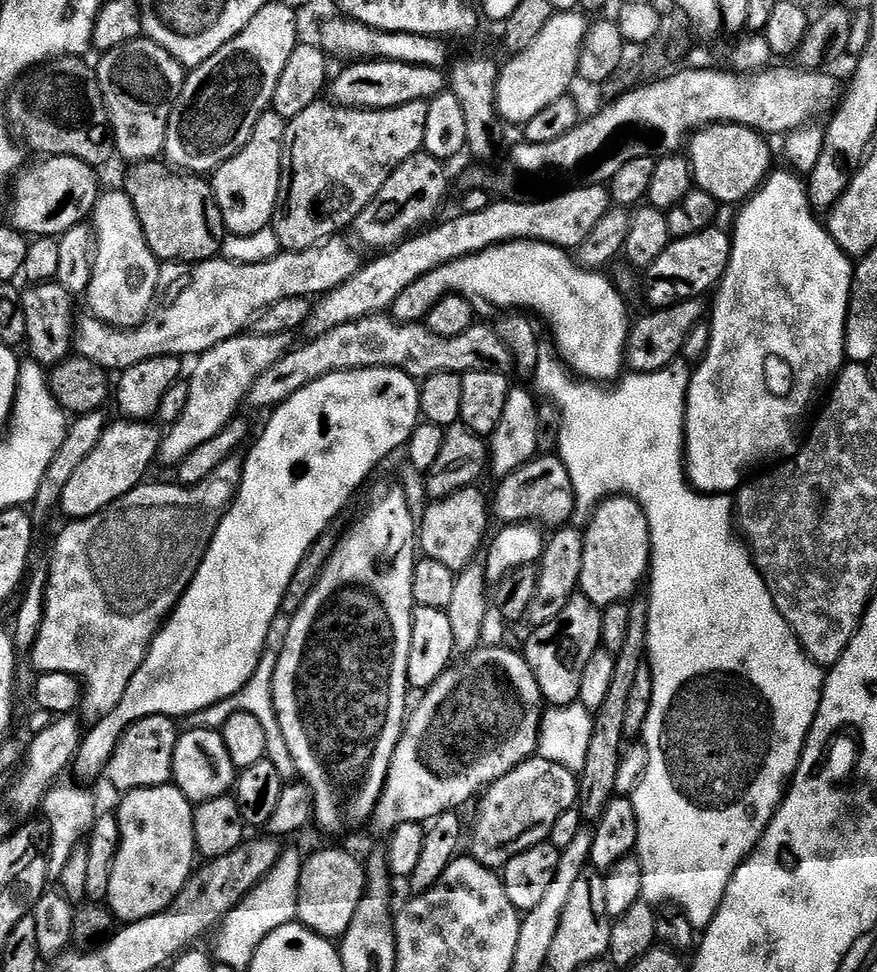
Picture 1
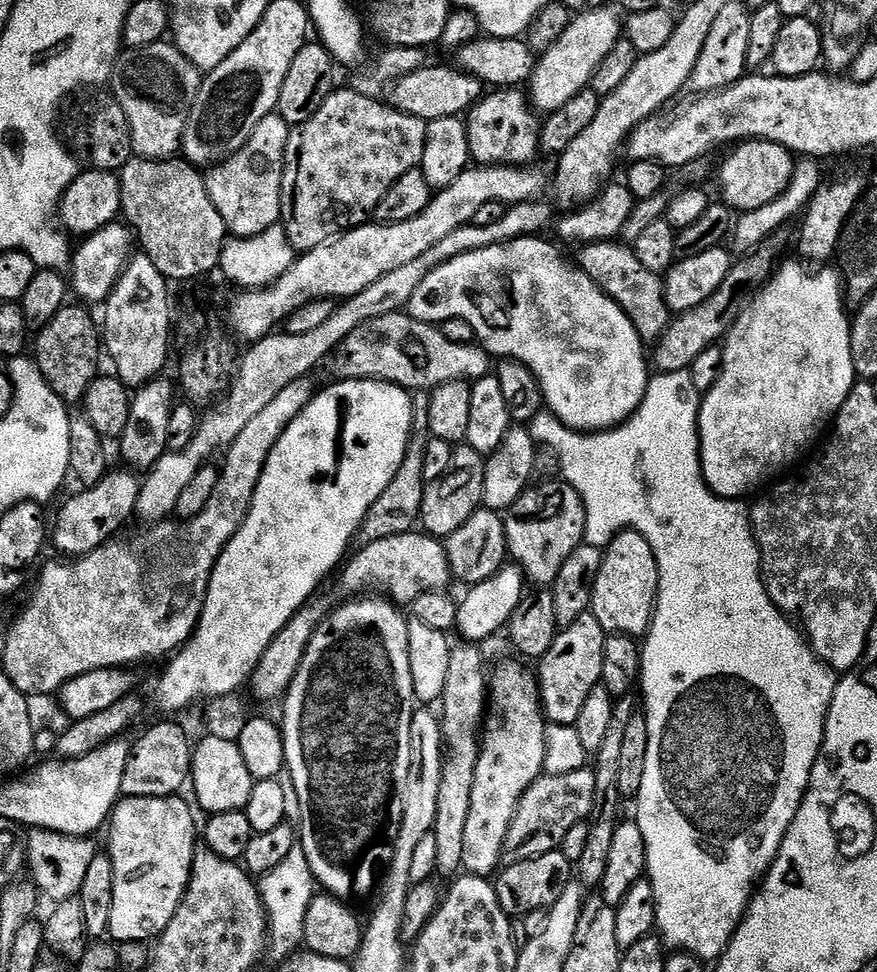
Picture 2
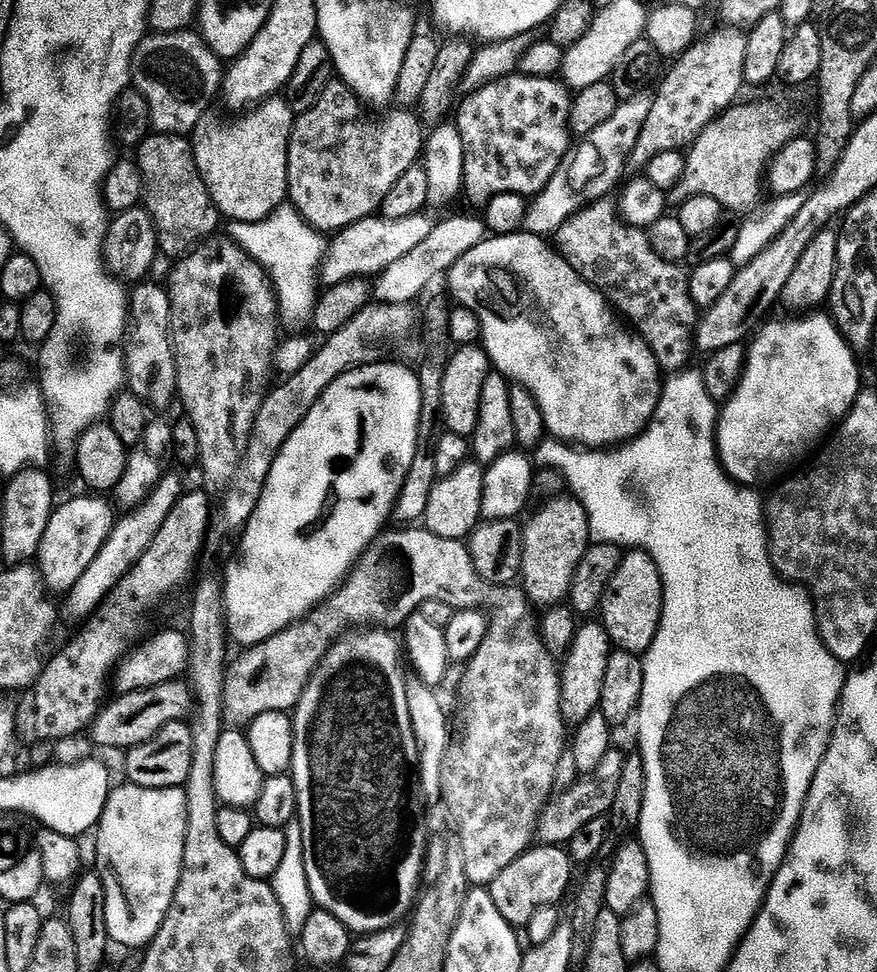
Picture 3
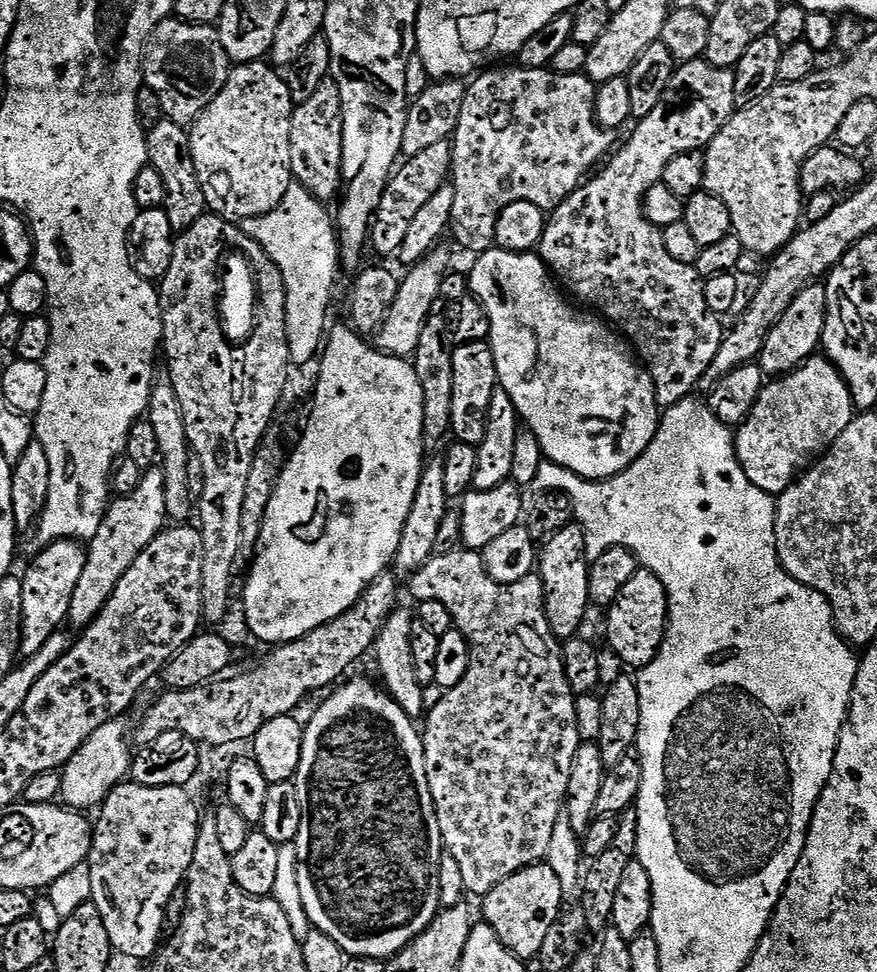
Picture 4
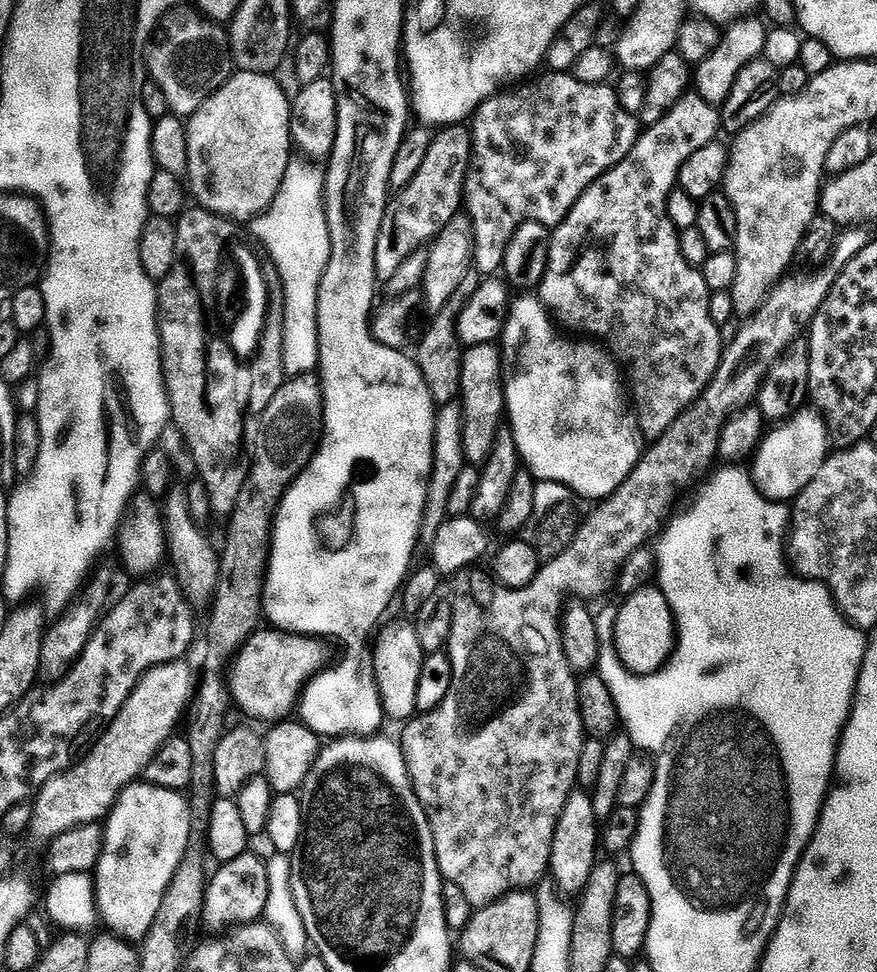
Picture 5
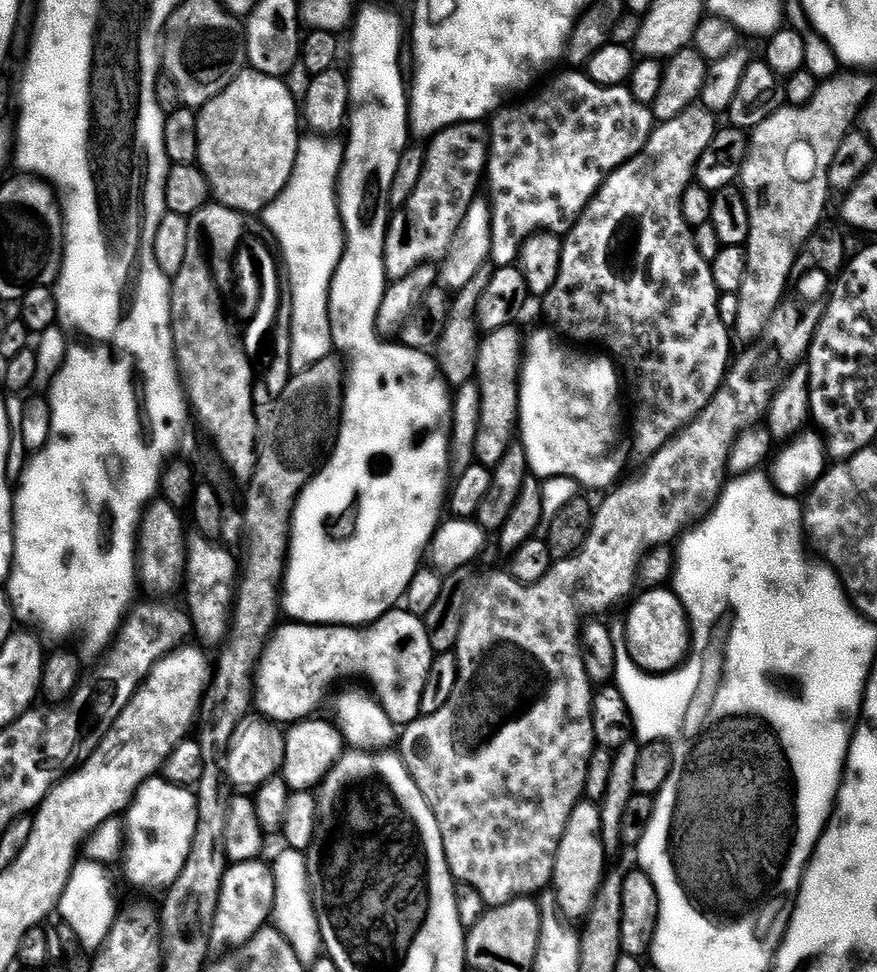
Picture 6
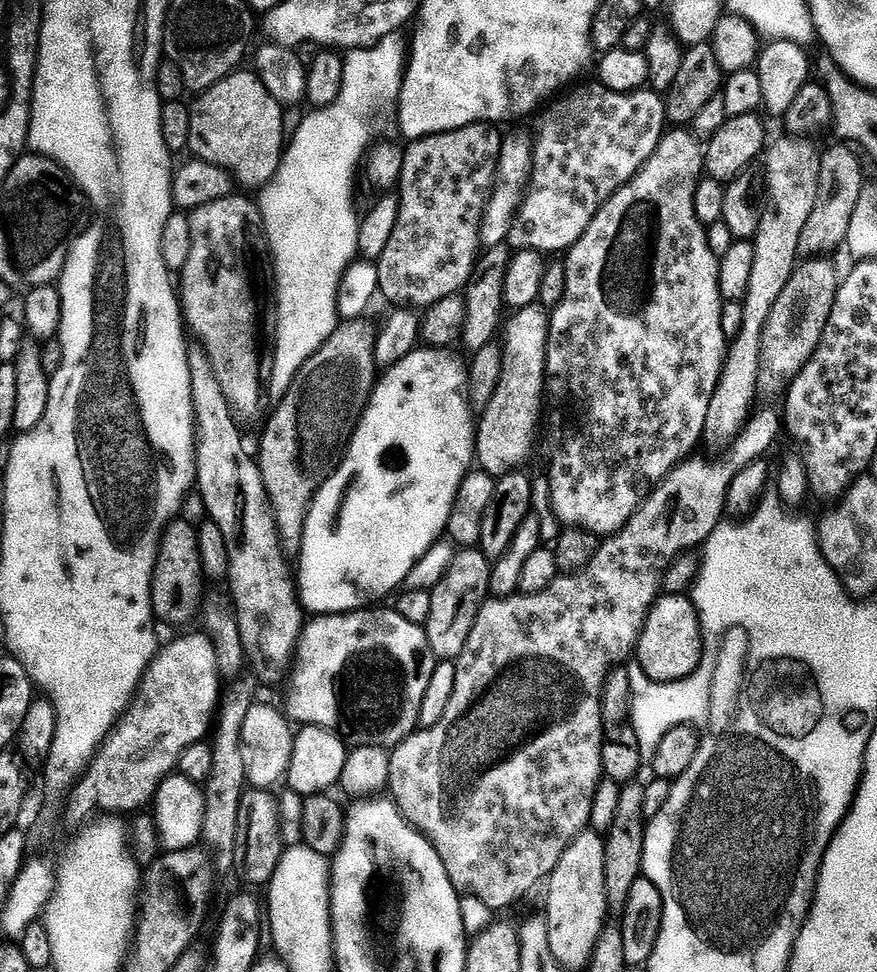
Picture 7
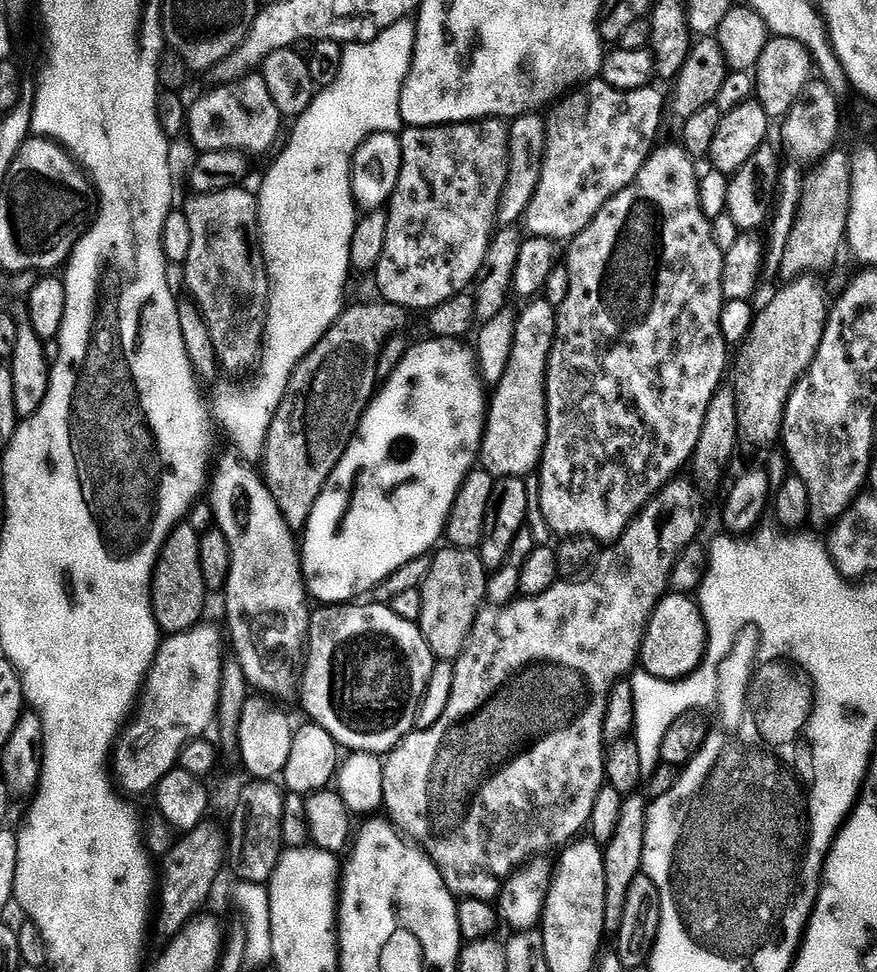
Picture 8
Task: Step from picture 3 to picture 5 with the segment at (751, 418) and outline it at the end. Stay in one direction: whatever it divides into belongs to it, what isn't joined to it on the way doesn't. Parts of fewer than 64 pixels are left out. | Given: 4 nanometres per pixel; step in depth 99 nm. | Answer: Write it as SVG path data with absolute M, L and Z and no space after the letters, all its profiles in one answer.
M809 406L801 407L791 413L783 422L777 423L772 433L770 431L760 441L755 449L754 457L756 461L750 467L750 475L759 488L762 495L767 500L775 500L777 502L792 502L800 495L802 490L806 490L806 486L810 486L810 482L814 482L814 474L818 474L818 470L822 470L822 466L828 461L830 453L833 451L834 445L828 437L828 424Z

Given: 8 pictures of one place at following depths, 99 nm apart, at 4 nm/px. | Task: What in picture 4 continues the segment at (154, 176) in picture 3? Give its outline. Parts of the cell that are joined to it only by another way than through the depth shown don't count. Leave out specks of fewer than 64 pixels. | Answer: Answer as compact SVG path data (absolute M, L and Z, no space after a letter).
M164 118L151 125L147 133L148 162L153 170L162 178L164 187L164 213L170 218L170 226L173 233L181 234L193 226L200 216L206 212L202 186L196 177L196 171L192 165L192 153L188 151L189 133L185 125L175 124L173 120Z

